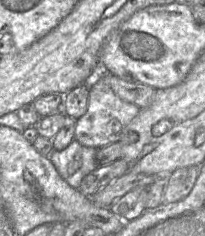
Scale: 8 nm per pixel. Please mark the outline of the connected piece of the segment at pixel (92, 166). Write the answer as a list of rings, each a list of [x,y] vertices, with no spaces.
[[[73,141],[63,150],[53,150],[49,156],[59,175],[73,188],[78,189],[83,178],[99,167],[97,149]]]

